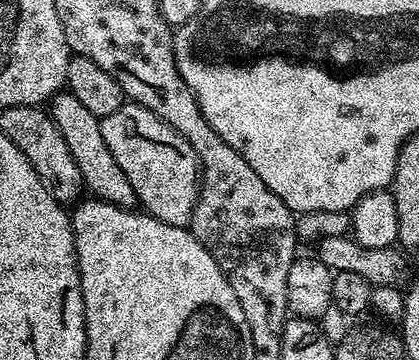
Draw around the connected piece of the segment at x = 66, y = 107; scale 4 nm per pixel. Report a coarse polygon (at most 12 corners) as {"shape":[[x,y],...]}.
{"shape":[[67,91],[50,112],[93,198],[135,210],[100,118]]}

